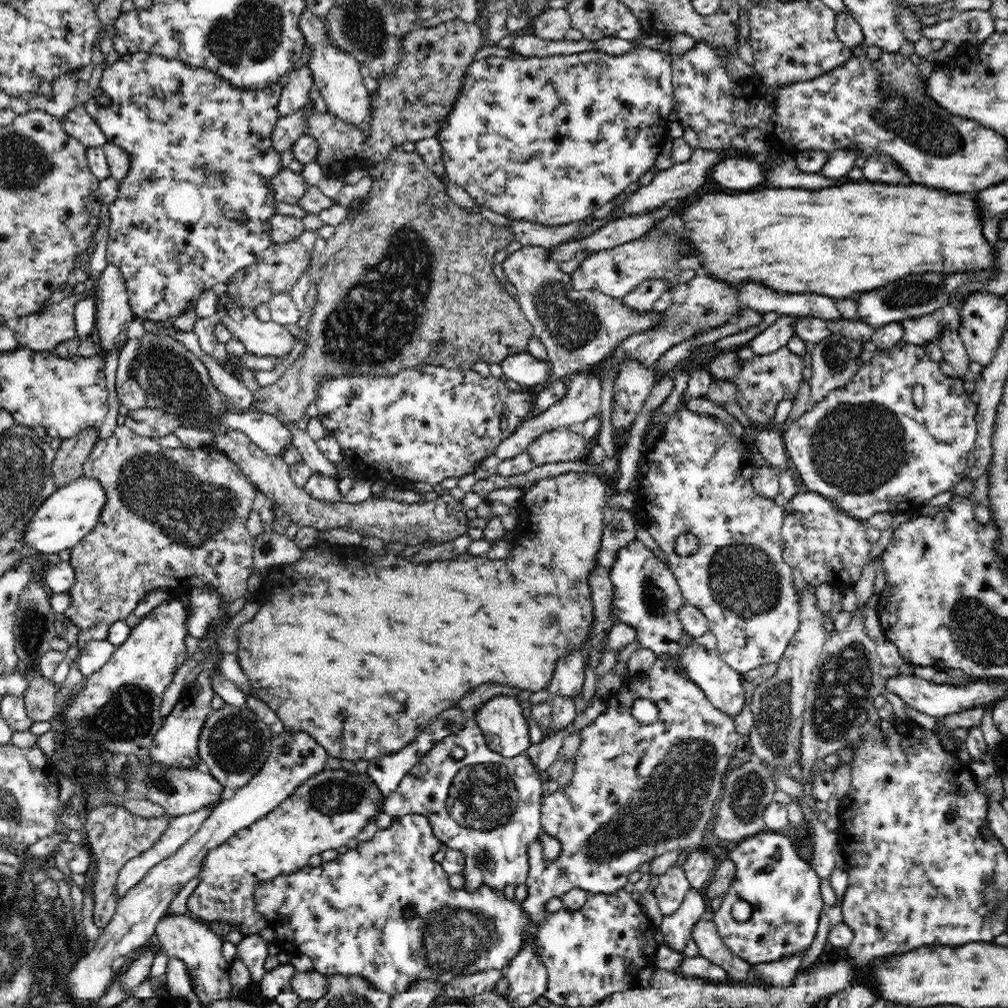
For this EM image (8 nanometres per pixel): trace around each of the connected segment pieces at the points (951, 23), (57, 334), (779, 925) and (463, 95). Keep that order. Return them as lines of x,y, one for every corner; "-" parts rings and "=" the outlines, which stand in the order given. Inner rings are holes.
954,10
950,20
940,21
935,26
923,26
921,36
934,40
950,40
958,46
976,44
996,31
994,22
997,17
994,10
=
76,295
56,304
43,307
40,312
19,318
14,336
20,347
35,351
51,351
57,344
76,338
=
769,831
758,833
740,841
734,850
728,852
727,859
732,860
736,867
736,879
723,896
720,910
710,917
724,941
724,946
750,965
774,962
808,950
817,933
818,919
825,906
824,898
820,893
820,877
808,862
800,859
795,846
792,845
790,833
-
739,900
746,901
753,907
750,919
745,922
738,921
732,916
731,907
=
638,48
622,56
612,56
592,49
580,54
519,57
518,59
492,55
472,61
463,78
463,90
455,98
450,115
447,116
446,126
434,136
442,149
442,161
444,161
447,180
462,186
478,204
489,208
492,212
503,214
508,219
526,220
550,227
590,220
594,210
604,206
621,192
629,191
628,184
632,182
639,184
638,178
642,174
648,174
648,170
654,166
656,156
662,154
662,146
664,146
666,130
670,122
667,118
675,106
671,60
671,54
660,52
659,49

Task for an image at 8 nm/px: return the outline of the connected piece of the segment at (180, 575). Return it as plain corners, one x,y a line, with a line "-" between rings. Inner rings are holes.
116,426
114,434
106,440
98,440
94,443
93,449
83,462
82,476
92,476
100,481
104,487
104,493
108,496
108,504
104,506
99,516
99,523
95,526
94,531
76,543
70,549
69,564
75,568
75,585
67,590
67,595
71,598
70,608
66,609
63,614
69,618
80,630
94,628
98,624
109,624
125,618
133,612
140,600
149,592
156,588
163,588
164,578
178,580
178,584
208,586
223,600
223,604
232,604
234,600
242,598
247,593
249,584
247,580
253,571
253,546
254,538
246,529
246,520
248,513
253,510
254,500
256,500
257,489
248,480
248,477
240,470
240,467
231,461
229,457
220,453
213,448
193,449
188,447
178,447
174,449
163,448
160,440
144,437
134,433
128,426

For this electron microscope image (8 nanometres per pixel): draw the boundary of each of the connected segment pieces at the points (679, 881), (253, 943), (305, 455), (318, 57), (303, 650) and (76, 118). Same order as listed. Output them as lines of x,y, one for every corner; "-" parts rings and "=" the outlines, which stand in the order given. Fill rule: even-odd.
679,865
673,866
660,877
660,885
654,890
658,907
664,917
670,917
676,910
680,909
686,896
691,890
690,883
684,875
684,869
=
245,935
236,945
236,957
240,959
247,967
252,976
252,983
258,984
267,974
264,968
265,958
269,955
268,942
261,935
=
297,424
287,426
286,428
292,433
292,446
296,448
302,460
310,467
312,472
322,473
322,475
330,477
335,481
342,479
338,476
336,463
330,462
324,456
317,442
314,442
305,430
300,430
=
307,5
305,9
304,14
300,16
300,29
303,30
305,44
310,48
307,65
314,73
314,86
322,94
328,111
344,122
360,127
364,135
367,135
371,131
371,95
362,81
360,63
352,55
340,51
340,48
328,39
324,18
314,16
=
566,472
560,474
559,476
549,477
546,479
538,480
534,482
528,488
523,488
523,496
520,506
520,528
515,528
513,532
514,543
512,544
512,552
508,558
502,560
491,560
486,556
473,556
464,551
461,555
458,555
455,559
449,560
436,560
428,564
426,563
412,563
410,561
411,557
402,556
402,550
406,548
406,543
396,541
395,543
385,543
386,554
378,555
369,552
354,552
353,548
344,548
336,544
331,544
328,542
319,542
317,541
313,545
310,545
307,549
302,549
303,555
300,560
296,562
284,563
281,565
274,565
269,567
266,570
266,575
262,578
260,587
255,592
255,599
260,604
260,609
256,612
255,616
250,621
246,621
242,626
236,630
234,639
240,640
239,651
236,651
236,658
240,663
240,668
242,668
244,674
248,676
248,682
250,682
250,695
255,696
258,700
262,700
268,708
271,708
280,720
283,722
283,727
288,732
306,732
310,736
315,737
315,739
320,743
320,746
323,746
330,757
336,757
340,760
350,760
350,762
356,763
358,760
367,760
370,761
376,757
387,755
388,753
398,752
401,748
408,746
418,736
427,726
431,723
431,720
434,720
441,712
447,711
448,709
458,707
458,702
468,694
468,690
474,690
476,686
480,684
486,684
486,682
500,683
508,685
509,687
518,687
520,690
530,690
530,692
538,692
539,690
546,690
547,686
551,683
552,677
555,672
555,664
559,662
560,659
563,659
564,655
567,655
570,651
581,650
590,636
589,632
592,631
592,624
594,622
594,612
593,612
593,600
591,599
591,592
588,582
588,577
590,571
596,566
596,555
598,549
600,548
600,542
602,542
602,529
604,528
604,512
608,508
608,498
612,491
612,486
607,486
606,480
597,474
588,474
588,473
577,473
577,472
-
348,558
354,558
353,562
348,562
-
324,632
340,632
340,634
346,634
346,638
330,638
330,636
324,636
=
82,106
67,112
60,119
63,121
63,129
70,136
79,140
84,146
101,147
104,143
108,142
98,123

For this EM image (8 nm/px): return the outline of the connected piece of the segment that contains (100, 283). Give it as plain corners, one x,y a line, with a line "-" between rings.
108,263
97,278
96,301
97,344
106,350
120,348
128,338
128,326
136,318
129,303
129,294
122,271

